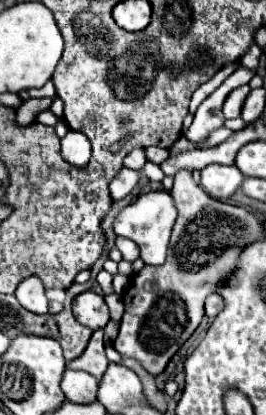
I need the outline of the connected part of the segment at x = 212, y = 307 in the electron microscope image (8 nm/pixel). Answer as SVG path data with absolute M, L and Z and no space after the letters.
M210 294L208 298L206 298L206 316L216 316L220 310L224 308L224 304L222 304L222 298L220 296L216 296L216 294Z

